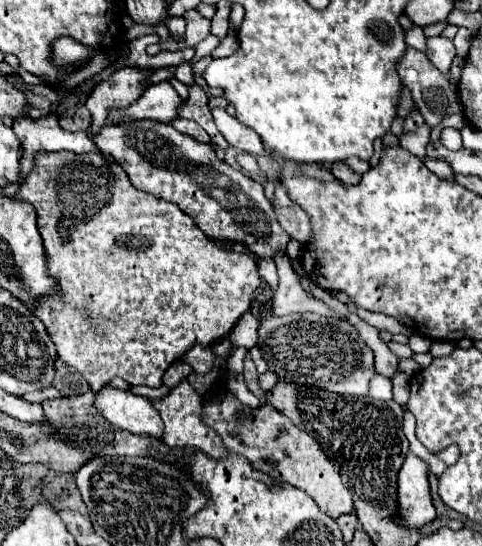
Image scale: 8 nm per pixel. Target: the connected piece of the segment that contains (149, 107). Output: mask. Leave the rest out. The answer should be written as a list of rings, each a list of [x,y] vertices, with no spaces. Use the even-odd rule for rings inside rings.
[[[169,81],[152,85],[129,107],[125,109],[109,109],[109,123],[123,123],[131,119],[151,119],[161,123],[171,123],[177,119],[177,107],[183,99]]]

